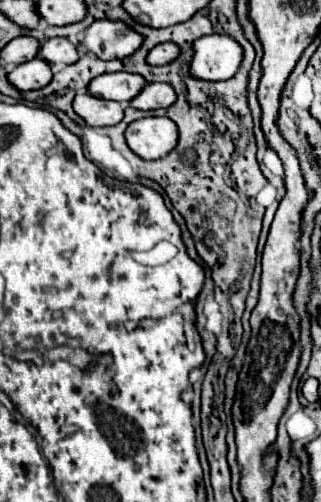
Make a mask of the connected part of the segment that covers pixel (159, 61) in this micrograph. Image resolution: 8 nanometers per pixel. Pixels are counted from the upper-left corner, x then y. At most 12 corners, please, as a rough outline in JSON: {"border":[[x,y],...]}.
{"border":[[174,42],[158,44],[148,54],[148,64],[164,66],[180,54]]}

